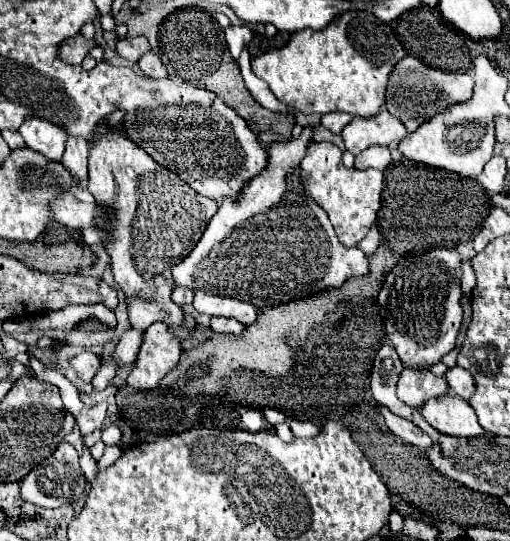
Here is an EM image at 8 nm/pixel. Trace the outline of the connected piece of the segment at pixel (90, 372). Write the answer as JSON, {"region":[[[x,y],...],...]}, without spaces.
{"region":[[[86,351],[78,357],[72,359],[72,363],[76,365],[76,371],[80,371],[80,375],[84,375],[84,381],[92,381],[92,377],[98,373],[98,369],[102,367],[102,361],[98,355]]]}

